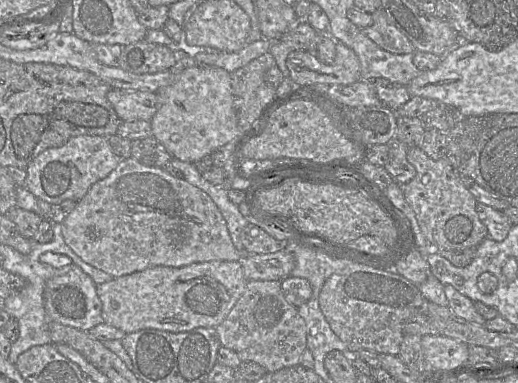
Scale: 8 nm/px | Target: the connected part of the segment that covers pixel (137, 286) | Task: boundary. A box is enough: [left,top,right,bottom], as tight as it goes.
[97,261,247,334]

